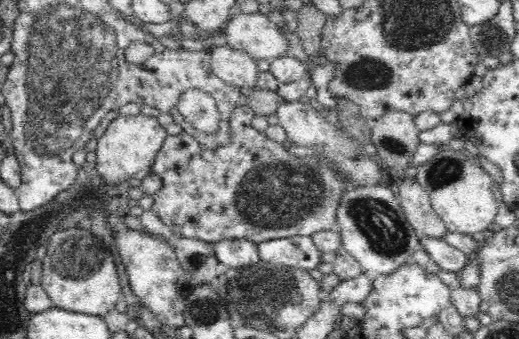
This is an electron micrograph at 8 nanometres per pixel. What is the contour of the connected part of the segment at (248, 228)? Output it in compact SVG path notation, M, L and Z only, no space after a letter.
M246 104L245 106L239 106L235 109L235 113L231 115L231 128L233 128L233 143L227 145L227 147L217 147L217 149L201 149L199 142L191 137L188 133L185 133L184 130L177 135L168 135L161 147L159 153L154 159L154 164L151 167L157 176L159 176L163 185L153 195L154 203L152 205L152 210L165 222L165 225L169 226L173 232L175 232L175 237L178 238L195 238L200 239L206 242L213 243L214 245L223 241L223 239L233 239L241 240L245 239L251 241L255 244L261 242L269 241L270 239L281 239L286 237L293 236L311 236L316 231L321 231L324 229L338 229L339 222L337 222L337 209L341 205L342 200L345 198L345 195L348 193L349 189L352 188L345 175L341 171L335 168L335 164L327 158L318 157L318 155L309 154L308 156L297 157L293 155L291 151L282 143L278 143L273 139L267 137L267 133L262 131L259 124L254 122L255 113L254 111Z

